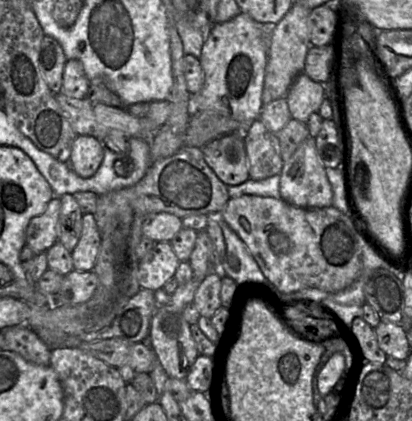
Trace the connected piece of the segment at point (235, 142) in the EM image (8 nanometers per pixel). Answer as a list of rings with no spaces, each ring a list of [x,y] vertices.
[[[243,133],[216,138],[202,151],[206,163],[225,185],[239,185],[250,179]]]

